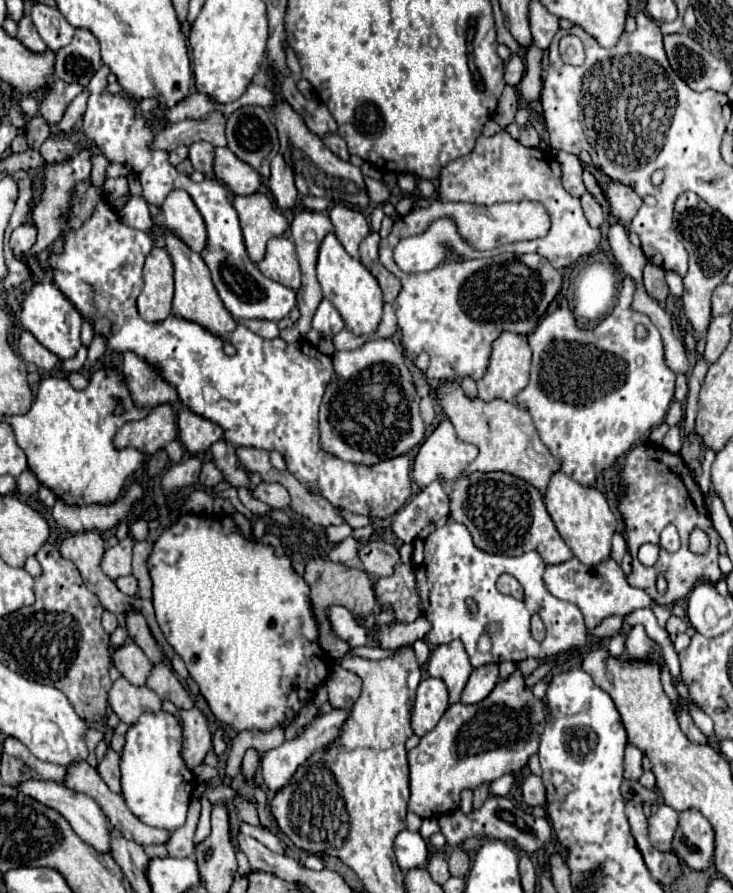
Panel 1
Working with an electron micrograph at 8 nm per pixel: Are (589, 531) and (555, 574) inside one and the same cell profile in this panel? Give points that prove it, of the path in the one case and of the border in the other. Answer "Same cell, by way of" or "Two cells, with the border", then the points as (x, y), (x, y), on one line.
Two cells, with the border (574, 556), (577, 556), (577, 559), (583, 565), (588, 565), (589, 567), (600, 565), (610, 558)

